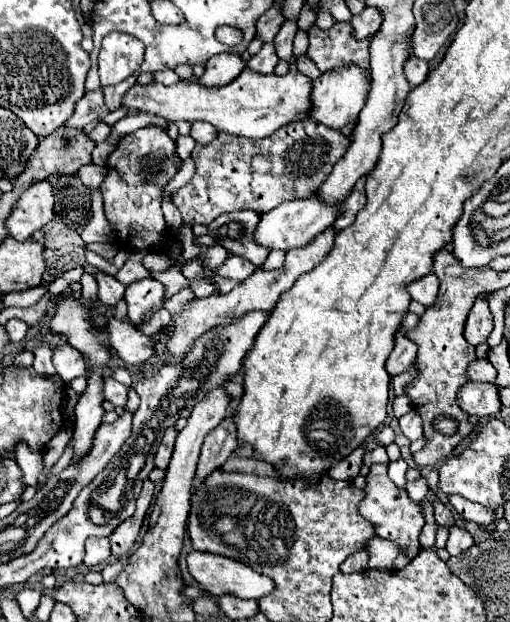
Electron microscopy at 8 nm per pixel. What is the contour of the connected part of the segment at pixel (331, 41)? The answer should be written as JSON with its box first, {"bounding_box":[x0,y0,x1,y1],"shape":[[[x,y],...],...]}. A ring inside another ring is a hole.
{"bounding_box":[306,22,370,72],"shape":[[[336,22],[328,30],[312,26],[308,30],[308,52],[306,56],[318,66],[320,72],[328,72],[342,64],[356,64],[370,72],[370,38],[356,40],[352,36],[350,22]]]}

